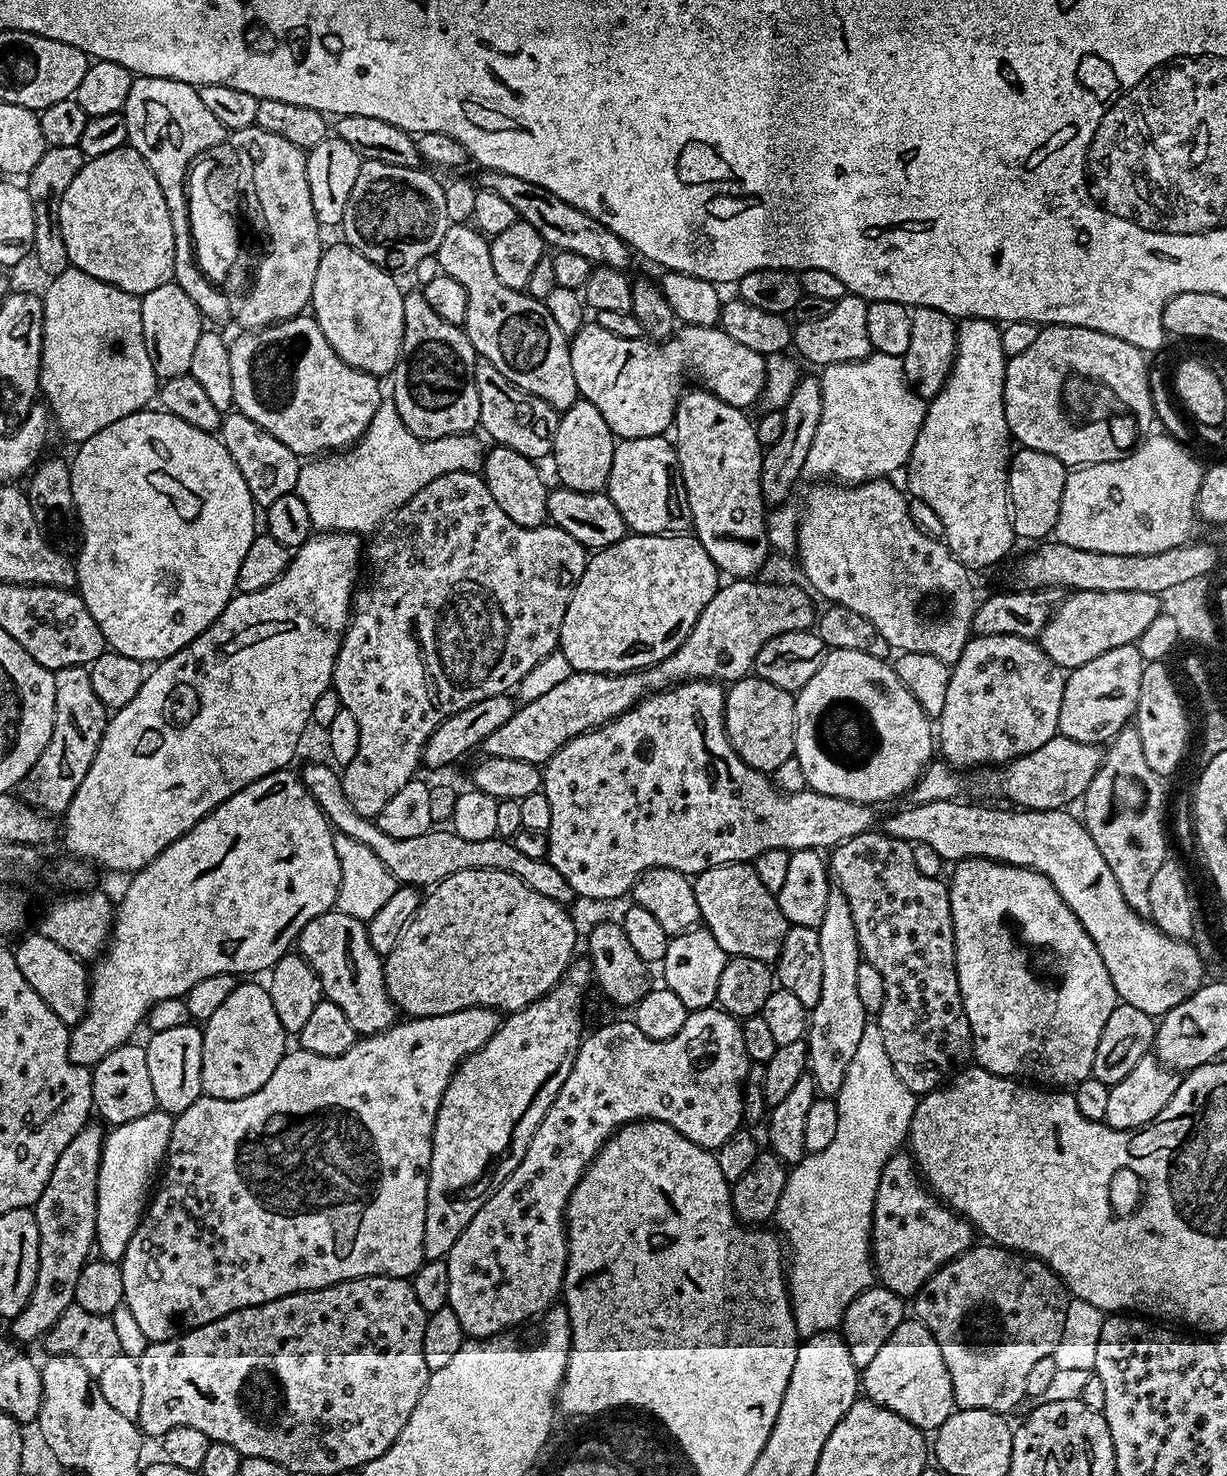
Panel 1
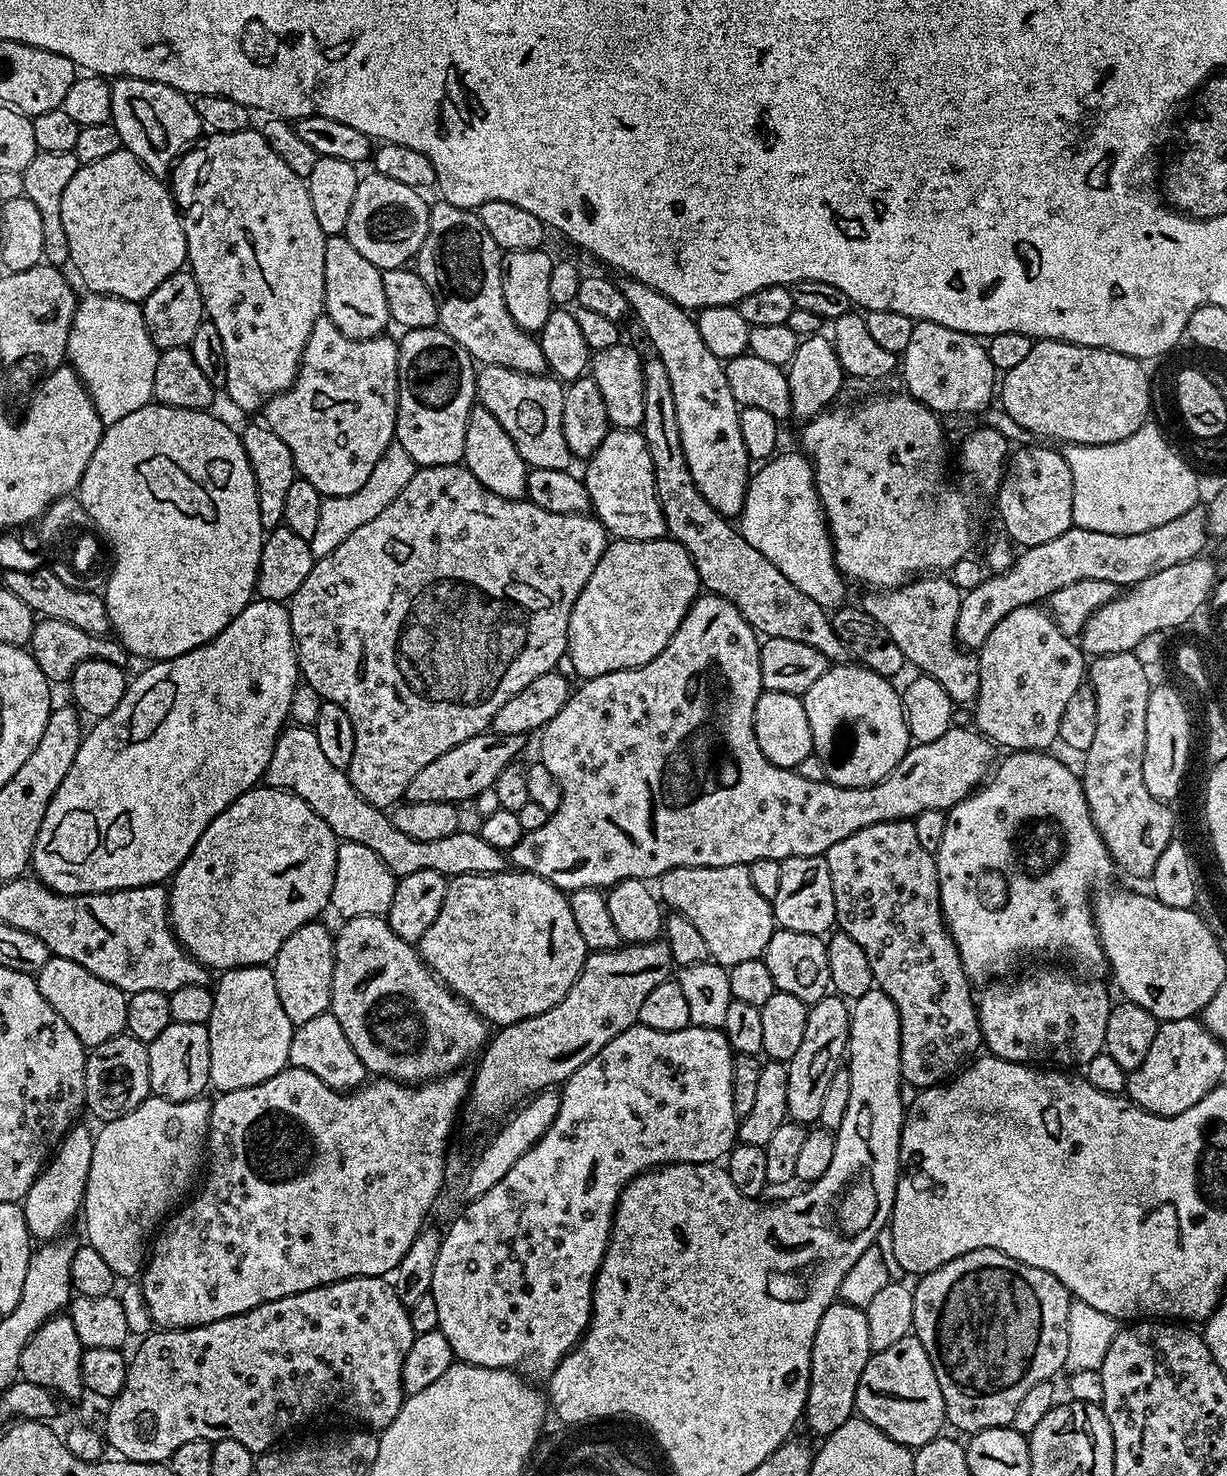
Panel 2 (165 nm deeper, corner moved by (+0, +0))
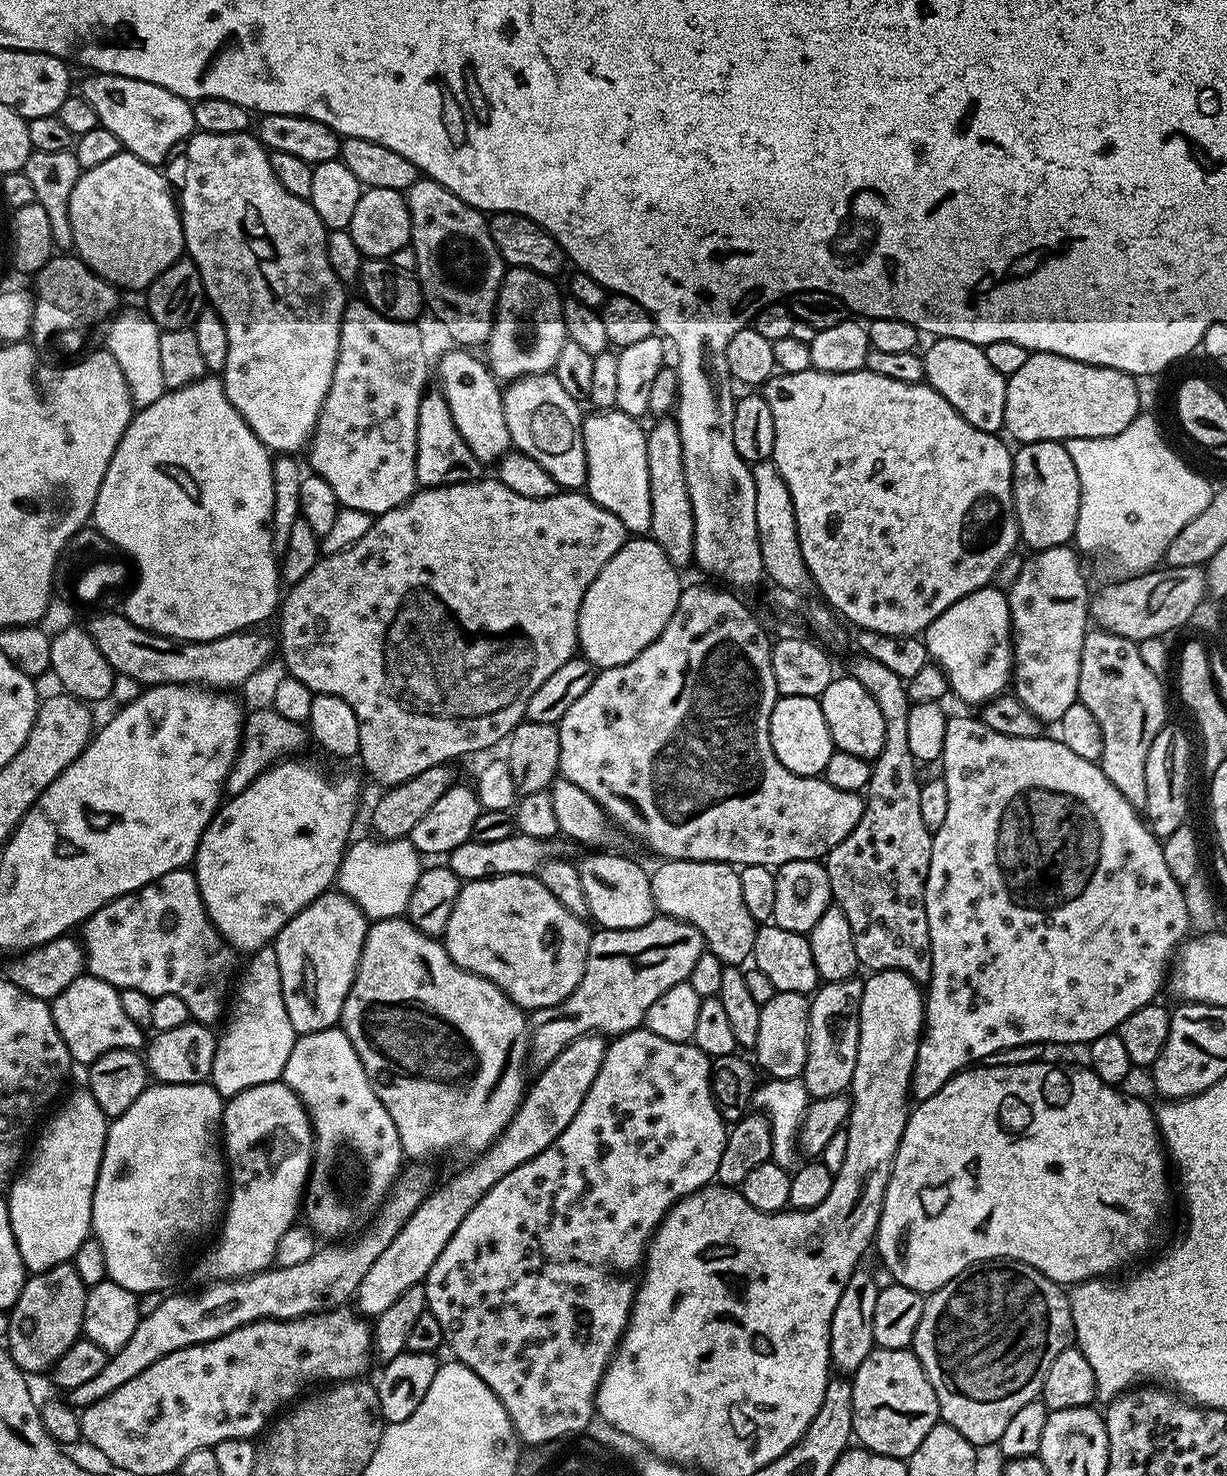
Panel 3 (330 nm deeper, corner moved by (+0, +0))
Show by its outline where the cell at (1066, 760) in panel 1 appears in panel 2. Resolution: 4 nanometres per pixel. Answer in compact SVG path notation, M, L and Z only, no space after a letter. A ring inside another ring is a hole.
M701 594L697 596L696 601L692 603L688 613L685 614L683 622L678 626L678 630L670 638L670 642L659 652L657 656L650 662L640 665L638 668L623 668L617 672L607 672L601 676L594 676L583 681L584 684L580 689L573 691L569 695L566 706L562 706L562 710L558 710L558 714L554 714L554 718L548 724L544 725L540 736L540 754L538 760L546 766L546 769L557 780L557 784L561 790L561 802L556 808L556 811L551 813L548 821L534 829L533 832L525 832L521 836L518 843L510 849L510 860L512 860L517 869L521 872L533 872L536 876L541 876L543 880L549 880L554 887L563 890L565 893L571 894L573 892L583 892L585 890L607 890L612 885L622 882L623 880L643 880L645 882L655 881L656 877L663 874L663 872L670 871L671 868L713 868L714 866L734 866L735 864L750 865L755 860L785 860L787 856L824 856L830 846L834 846L838 842L842 842L842 838L850 838L850 834L854 834L858 830L862 830L866 826L874 826L878 822L886 822L887 820L912 820L918 814L922 814L922 810L934 810L939 808L947 810L952 808L958 802L963 800L975 792L985 780L988 779L990 773L993 771L994 765L997 763L998 755L996 756L997 749L994 747L991 740L987 736L977 732L975 727L968 726L968 728L959 728L953 726L946 730L946 734L942 734L942 738L934 738L934 742L926 742L925 744L913 743L909 747L908 753L902 758L902 762L898 762L898 766L894 766L894 770L886 778L882 778L876 784L872 784L868 788L843 788L837 784L829 784L827 780L810 781L807 778L802 778L796 770L791 768L783 768L774 762L770 762L766 758L766 754L762 754L762 750L756 741L754 734L754 726L752 725L752 718L754 716L754 706L758 702L761 692L765 691L764 683L762 682L762 670L760 669L760 646L762 640L758 635L755 628L751 628L746 622L739 610L733 606L728 600L722 599L720 596L711 594Z

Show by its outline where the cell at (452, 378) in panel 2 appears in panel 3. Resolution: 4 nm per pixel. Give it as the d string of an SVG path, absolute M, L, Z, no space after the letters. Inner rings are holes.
M425 391L424 397L418 402L417 485L420 488L437 488L447 484L461 484L481 479L480 471L482 471L480 460L474 458L470 446L466 446L466 438L458 434L458 426L454 426L454 417L450 414L450 406L443 392Z

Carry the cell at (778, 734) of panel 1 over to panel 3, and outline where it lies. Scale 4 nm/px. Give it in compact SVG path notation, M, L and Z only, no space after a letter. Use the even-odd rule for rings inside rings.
M780 696L768 719L770 722L770 742L778 762L799 776L820 776L834 745L822 706L815 696L798 698L797 696Z

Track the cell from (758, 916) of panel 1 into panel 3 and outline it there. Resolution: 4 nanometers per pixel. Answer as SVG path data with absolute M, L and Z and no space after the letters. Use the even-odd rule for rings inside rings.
M664 860L657 866L656 872L651 873L652 877L652 897L656 903L656 911L661 916L669 916L675 920L686 922L690 926L694 926L702 934L704 939L704 946L707 951L712 952L720 959L720 963L725 966L740 966L743 965L743 960L747 961L752 954L752 947L754 946L754 938L756 937L756 930L758 921L752 917L750 910L746 910L746 902L742 899L742 882L740 881L740 873L733 865L719 864L716 860Z

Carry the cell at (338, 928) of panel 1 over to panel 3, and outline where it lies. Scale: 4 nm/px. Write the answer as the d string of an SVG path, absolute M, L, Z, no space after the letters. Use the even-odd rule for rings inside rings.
M407 918L377 920L369 923L356 977L350 986L350 994L346 998L340 1015L340 1024L344 1033L350 1038L354 1050L370 1078L370 1086L374 1086L374 1094L378 1094L382 1106L386 1106L386 1114L390 1114L390 1118L394 1118L394 1130L398 1130L400 1149L404 1152L405 1157L413 1156L416 1159L413 1161L416 1162L424 1162L427 1156L436 1156L439 1152L452 1152L455 1148L461 1148L464 1152L472 1152L468 1154L479 1154L486 1151L499 1138L504 1127L510 1122L510 1118L514 1118L520 1103L524 1101L526 1091L524 1064L526 1068L526 1057L530 1052L529 1023L530 1020L525 1009L518 1007L508 995L502 990L498 990L498 986L494 986L494 982L473 972L468 972L465 968L459 968L437 937L422 934Z

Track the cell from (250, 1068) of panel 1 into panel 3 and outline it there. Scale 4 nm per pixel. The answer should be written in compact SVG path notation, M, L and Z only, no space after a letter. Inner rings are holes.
M268 945L266 947L262 947L259 951L251 953L251 956L247 959L249 960L244 968L241 969L239 976L237 977L235 986L234 986L234 1001L231 1003L229 1018L231 1016L230 1022L227 1024L224 1032L220 1032L217 1044L215 1048L215 1056L214 1056L214 1066L212 1067L210 1074L210 1083L213 1088L218 1090L220 1096L225 1098L231 1098L233 1096L237 1096L238 1093L241 1093L242 1090L249 1089L250 1086L254 1085L262 1085L266 1082L274 1081L279 1079L284 1072L284 1068L286 1066L286 1061L290 1056L290 1052L293 1049L293 1044L296 1041L297 1033L293 1030L293 1024L290 1022L289 1014L286 1011L285 999L282 998L282 982L281 982L281 970L278 967L278 956L273 945Z

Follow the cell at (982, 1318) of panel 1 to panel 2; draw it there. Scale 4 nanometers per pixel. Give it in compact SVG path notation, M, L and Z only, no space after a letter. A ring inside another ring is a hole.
M979 1248L970 1250L966 1254L956 1256L950 1262L938 1266L938 1270L926 1272L915 1281L912 1288L914 1298L914 1318L912 1319L912 1332L926 1346L926 1354L930 1358L930 1366L934 1366L934 1378L938 1378L938 1390L942 1390L942 1402L944 1403L944 1419L949 1425L953 1424L958 1431L963 1434L981 1432L991 1428L1006 1428L1011 1425L1014 1418L1014 1410L1018 1410L1018 1402L1022 1402L1022 1397L1028 1393L1038 1382L1052 1380L1056 1371L1061 1371L1066 1362L1066 1326L1068 1325L1068 1315L1073 1297L1068 1291L1068 1287L1054 1274L1050 1274L1041 1268L1026 1266L1014 1258L1010 1258L1006 1253L999 1252L993 1248Z

